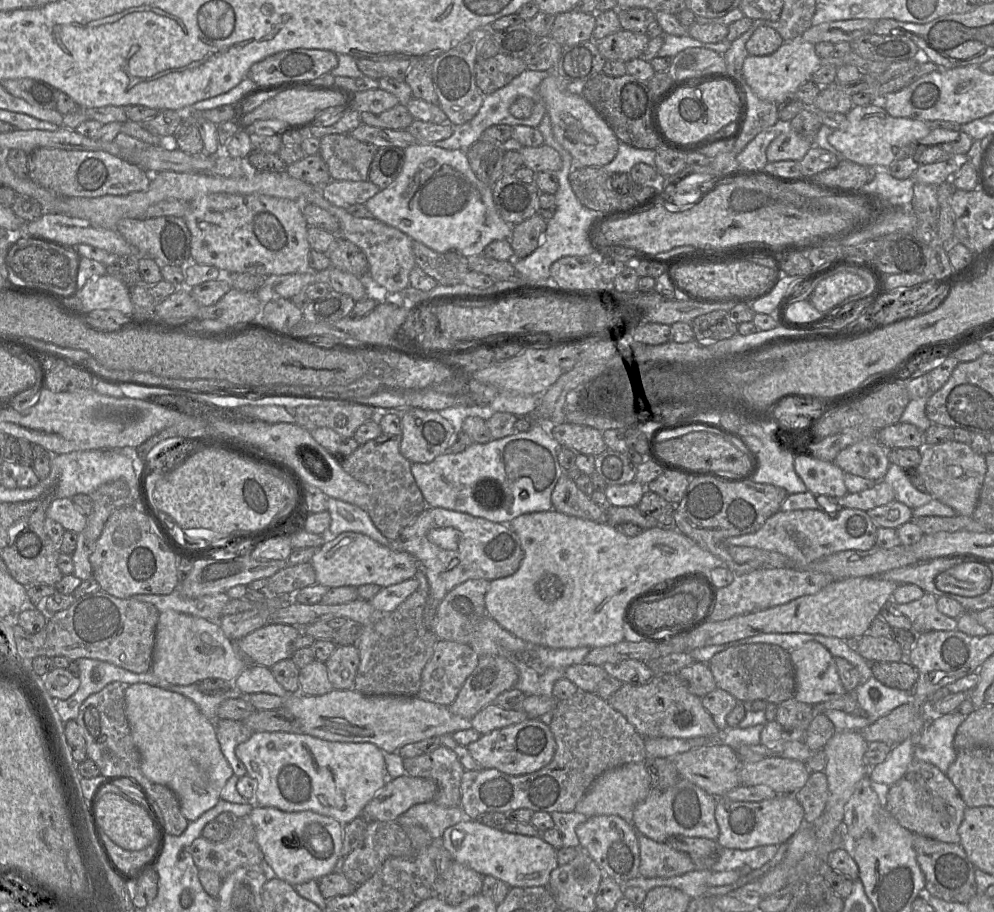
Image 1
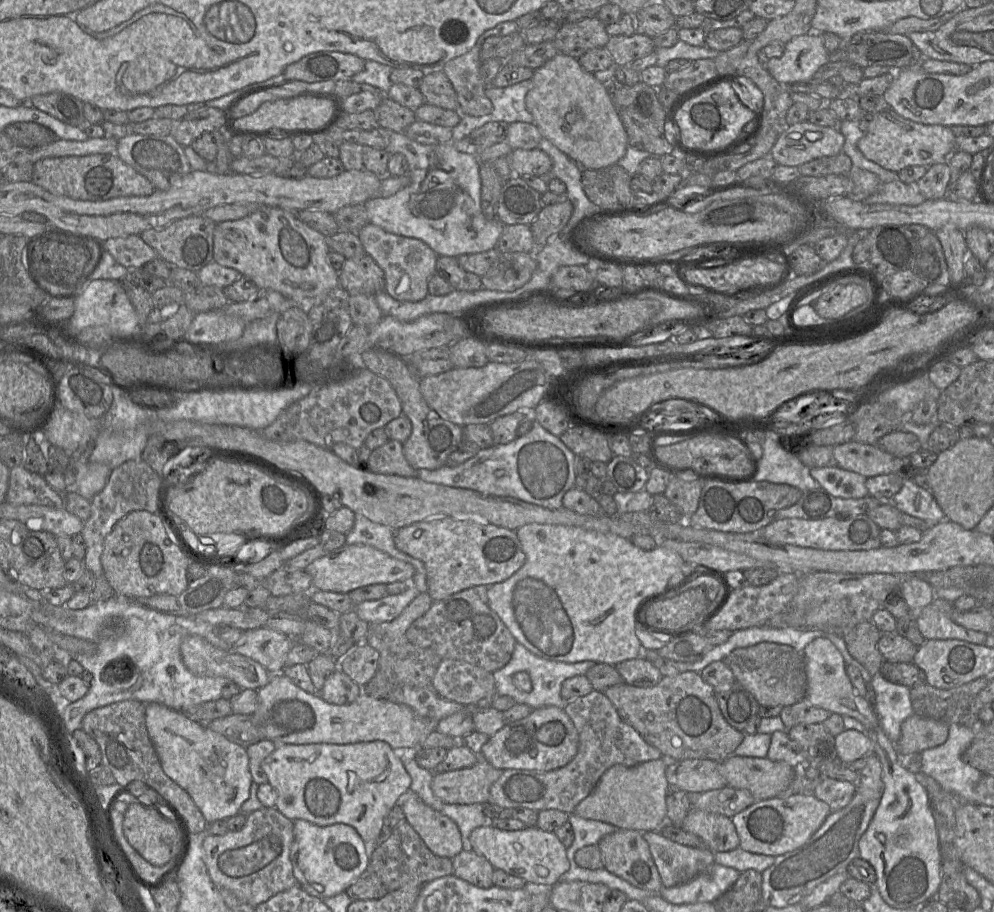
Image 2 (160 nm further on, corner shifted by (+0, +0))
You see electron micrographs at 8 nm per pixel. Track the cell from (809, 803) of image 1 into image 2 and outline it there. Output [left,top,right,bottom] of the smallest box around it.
[813,778,857,812]

